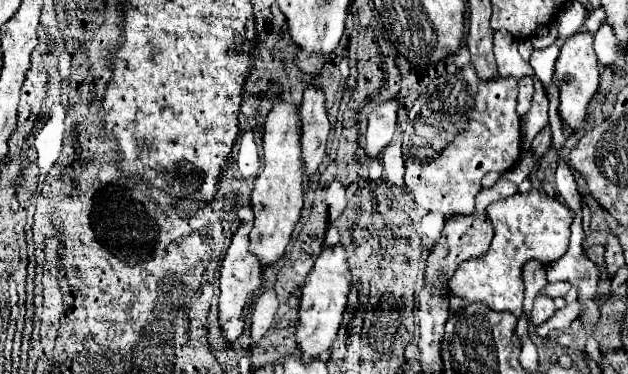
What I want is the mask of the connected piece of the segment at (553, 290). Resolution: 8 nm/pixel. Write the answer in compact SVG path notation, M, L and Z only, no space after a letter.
M555 282L555 284L547 284L541 290L541 294L547 294L551 298L557 298L557 296L565 296L569 290L571 290L571 284L569 282Z

